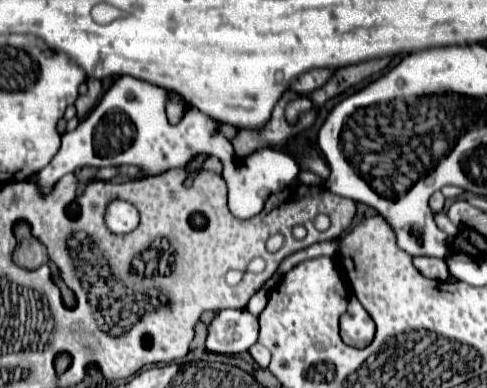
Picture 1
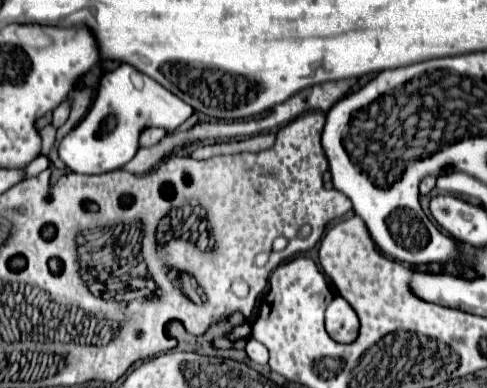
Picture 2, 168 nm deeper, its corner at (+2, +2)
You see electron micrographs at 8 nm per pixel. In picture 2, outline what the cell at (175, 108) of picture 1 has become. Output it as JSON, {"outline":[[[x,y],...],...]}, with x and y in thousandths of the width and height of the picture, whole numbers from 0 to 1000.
{"outline":[[[300,332],[287,348],[287,379],[312,379],[341,348],[341,332]]]}

